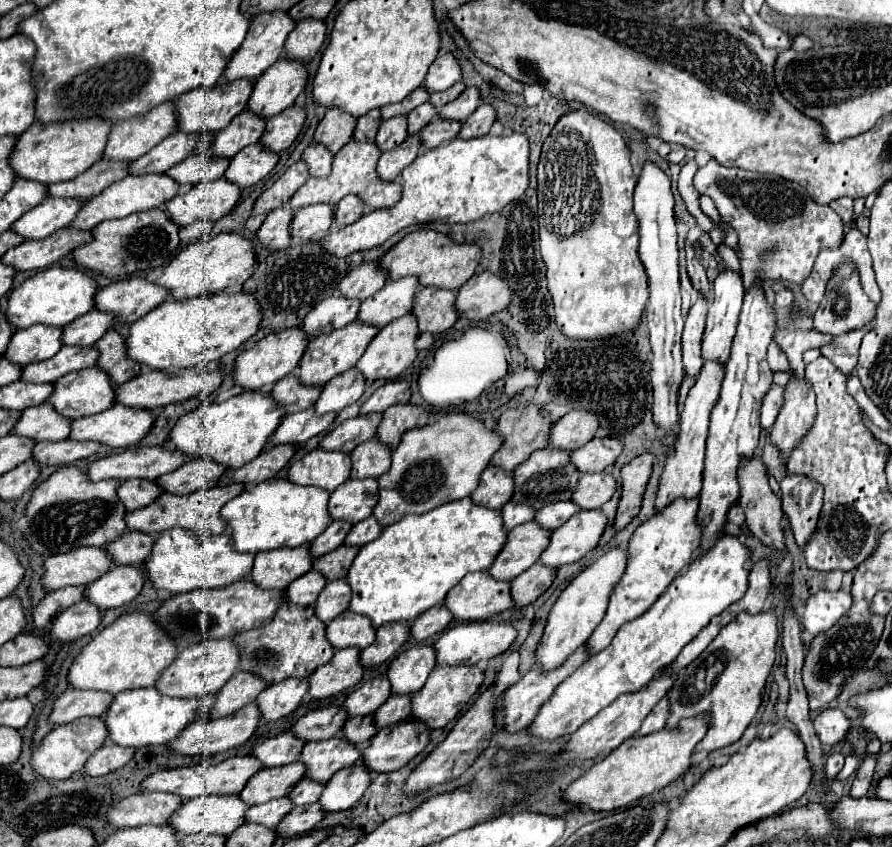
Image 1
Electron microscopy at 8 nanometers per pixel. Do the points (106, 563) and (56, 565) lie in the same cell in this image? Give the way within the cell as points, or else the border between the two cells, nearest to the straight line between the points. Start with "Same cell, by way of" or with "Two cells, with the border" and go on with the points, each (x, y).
Same cell, by way of (84, 556), (67, 567)

